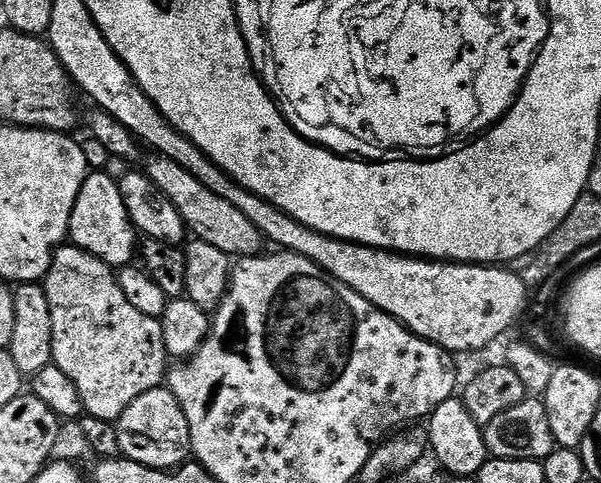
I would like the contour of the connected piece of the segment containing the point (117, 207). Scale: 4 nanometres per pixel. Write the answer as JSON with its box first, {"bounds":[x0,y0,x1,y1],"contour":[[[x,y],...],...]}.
{"bounds":[69,172,137,267],"contour":[[[88,172],[85,183],[77,195],[77,203],[73,203],[73,215],[71,216],[71,232],[69,234],[70,244],[76,245],[78,249],[83,249],[89,255],[101,259],[112,267],[127,267],[132,264],[131,260],[137,257],[137,230],[127,218],[127,208],[125,199],[121,199],[119,182],[107,173]]]}

